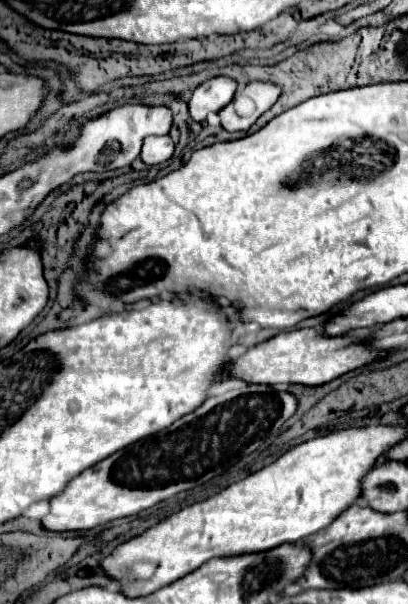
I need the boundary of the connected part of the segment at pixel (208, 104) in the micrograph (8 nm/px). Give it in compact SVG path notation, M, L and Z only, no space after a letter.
M213 77L199 85L189 99L189 115L193 121L205 121L209 113L223 109L235 95L237 83L229 77Z

